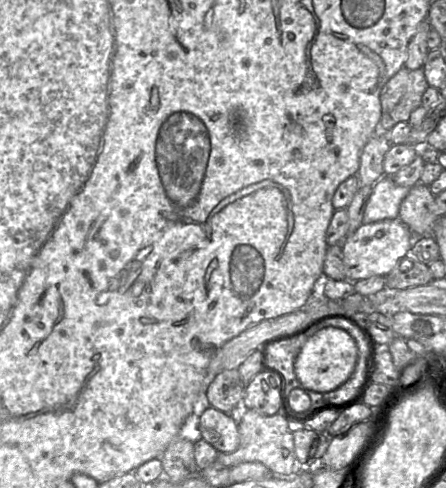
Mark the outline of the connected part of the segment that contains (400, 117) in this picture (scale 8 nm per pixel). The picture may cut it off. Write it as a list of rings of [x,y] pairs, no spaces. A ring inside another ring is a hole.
[[[403,66],[395,75],[393,75],[383,86],[380,93],[380,132],[388,133],[397,123],[408,121],[411,112],[422,105],[422,96],[428,86],[429,85],[425,77],[423,67],[415,70],[410,70]]]

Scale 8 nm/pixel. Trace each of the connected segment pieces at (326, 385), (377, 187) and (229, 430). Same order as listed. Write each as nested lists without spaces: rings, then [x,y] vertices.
[[[336,326],[320,328],[308,338],[294,362],[299,382],[308,390],[327,393],[344,384],[353,374],[358,360],[358,346],[349,330]]]
[[[384,175],[372,187],[362,223],[369,224],[386,219],[398,219],[400,205],[410,189],[396,184],[392,177]]]
[[[204,404],[199,409],[199,432],[218,452],[231,453],[240,445],[238,413],[224,413]]]

